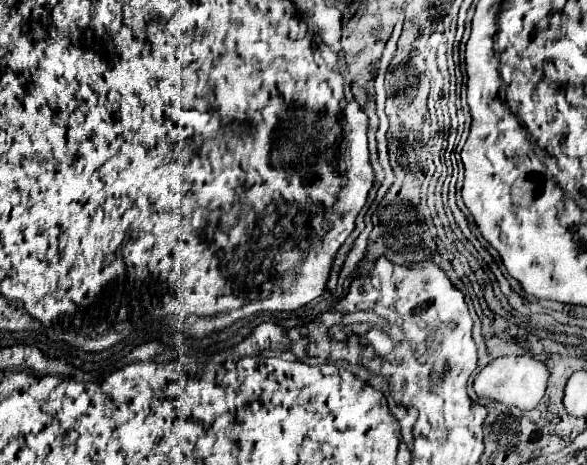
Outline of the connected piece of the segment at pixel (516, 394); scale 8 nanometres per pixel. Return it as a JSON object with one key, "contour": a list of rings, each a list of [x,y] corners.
{"contour":[[[499,357],[483,367],[475,381],[473,389],[479,399],[491,399],[507,407],[519,407],[521,411],[531,411],[539,405],[541,397],[545,395],[549,371],[541,359],[535,357]]]}

